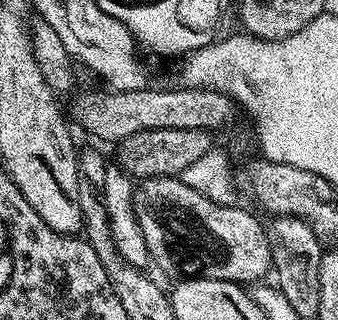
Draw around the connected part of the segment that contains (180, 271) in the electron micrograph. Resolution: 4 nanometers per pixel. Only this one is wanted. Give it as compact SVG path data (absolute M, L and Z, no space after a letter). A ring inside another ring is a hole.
M159 176L140 180L133 192L133 212L139 229L143 229L143 241L147 241L149 258L161 271L173 277L200 277L222 279L228 283L253 285L265 274L270 274L273 258L268 230L241 205L225 206L211 201L203 193L184 183L181 177Z

